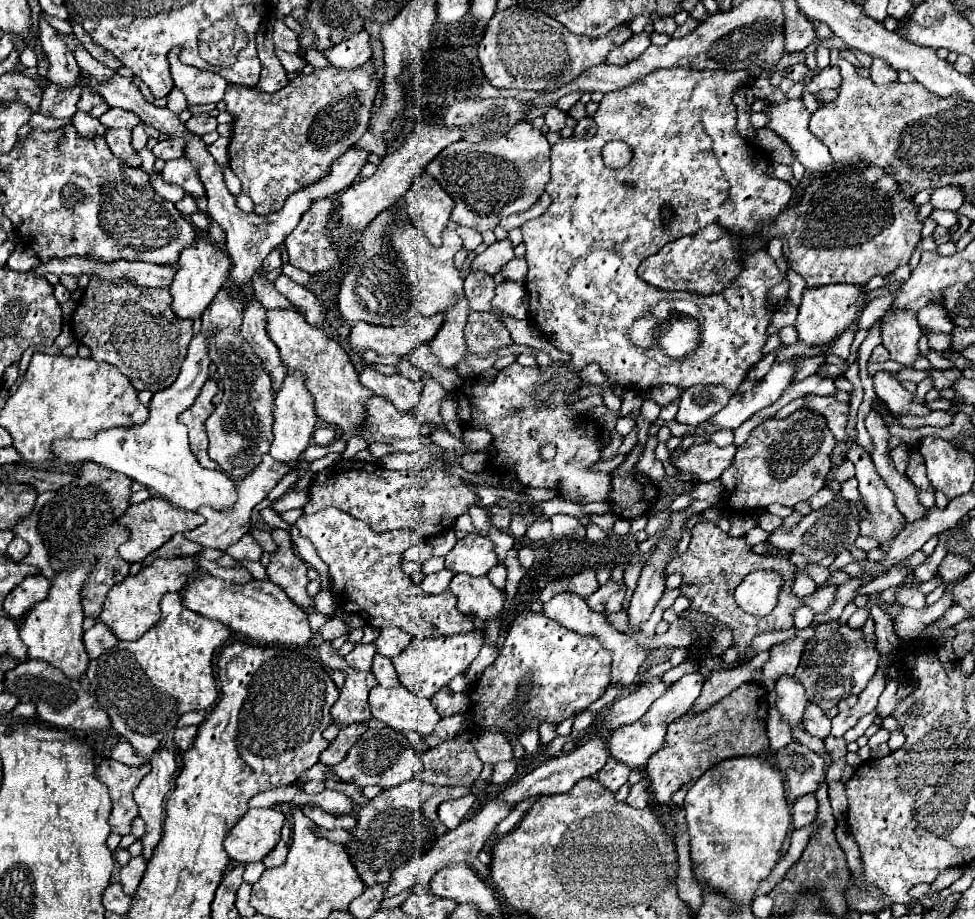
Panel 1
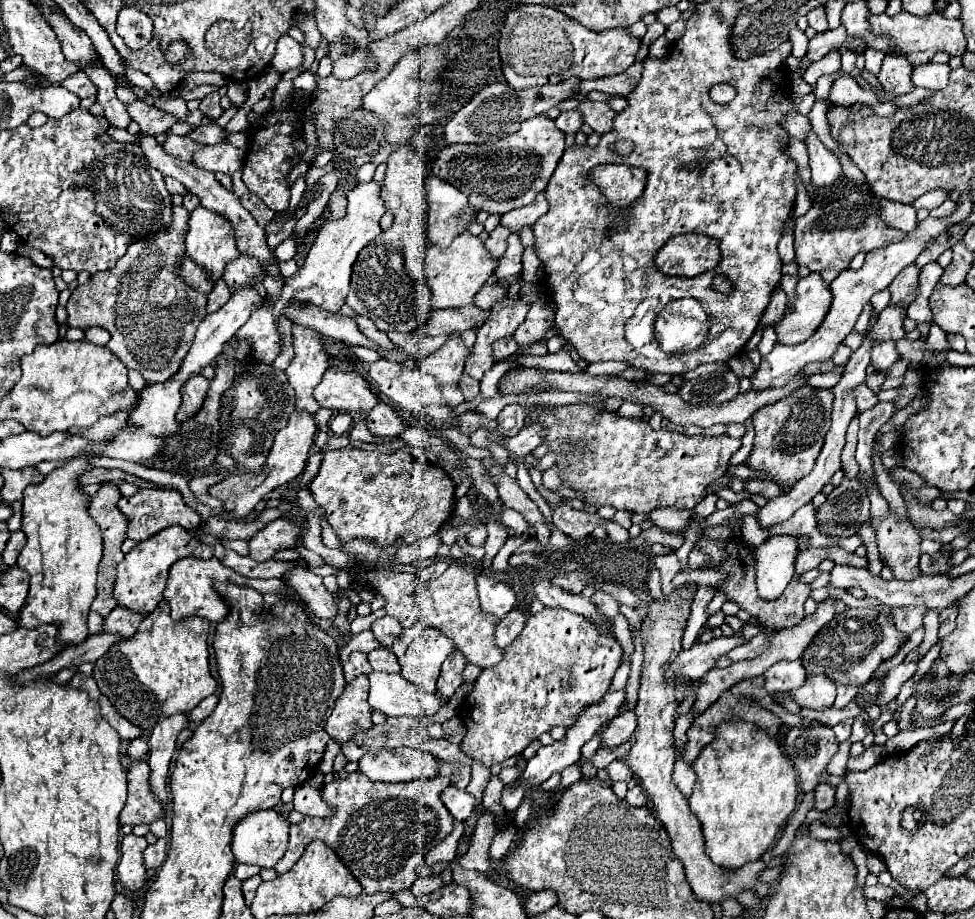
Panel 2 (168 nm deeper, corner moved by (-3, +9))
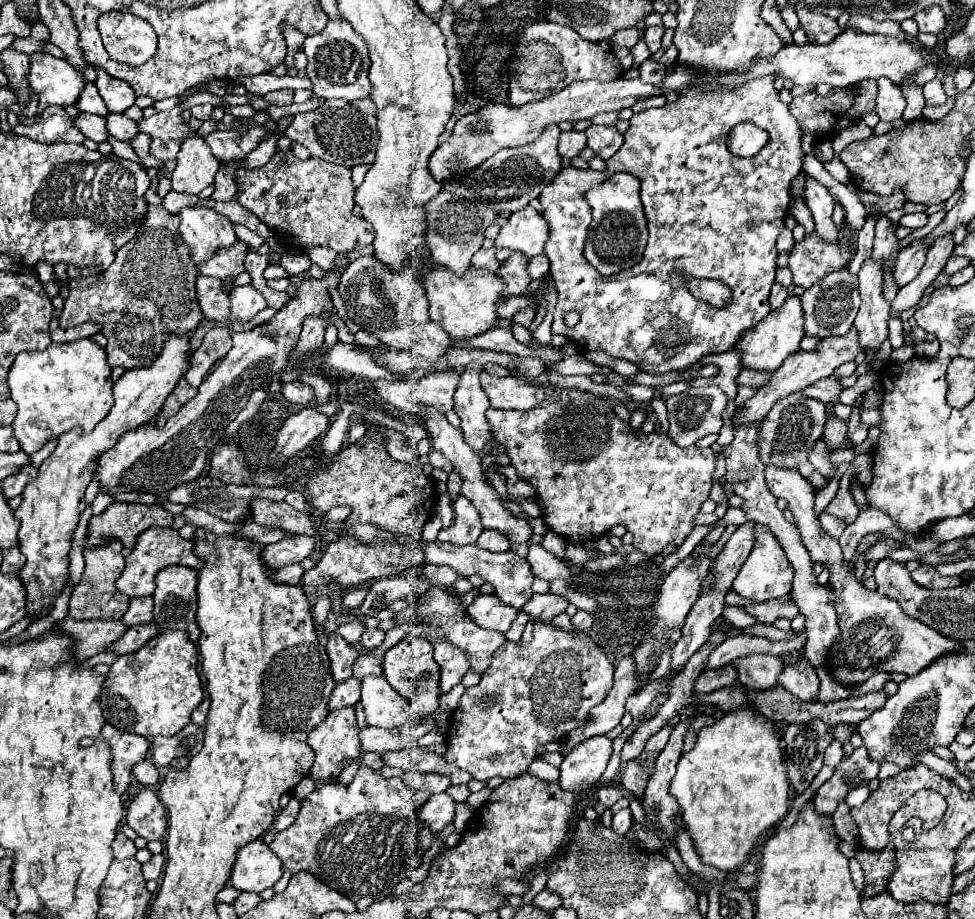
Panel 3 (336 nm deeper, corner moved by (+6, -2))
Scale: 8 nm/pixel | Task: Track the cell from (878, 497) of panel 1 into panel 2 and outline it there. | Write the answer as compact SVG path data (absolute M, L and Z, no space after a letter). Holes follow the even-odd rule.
M891 512L889 518L879 520L873 518L873 526L877 532L879 554L883 556L885 564L891 568L893 578L897 580L915 580L921 576L919 570L919 534L909 524L909 520L895 520Z

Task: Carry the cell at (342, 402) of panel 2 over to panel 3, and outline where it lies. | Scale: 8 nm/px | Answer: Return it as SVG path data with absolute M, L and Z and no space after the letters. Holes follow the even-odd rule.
M294 381L294 383L284 383L282 387L282 395L294 403L294 405L302 405L306 407L308 403L314 401L314 389L310 385L304 385L300 381Z

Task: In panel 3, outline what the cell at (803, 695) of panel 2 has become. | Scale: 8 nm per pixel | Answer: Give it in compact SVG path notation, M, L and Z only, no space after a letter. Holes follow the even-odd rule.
M808 661L786 663L780 685L796 695L800 701L816 701L820 691L820 679L816 675L816 669Z

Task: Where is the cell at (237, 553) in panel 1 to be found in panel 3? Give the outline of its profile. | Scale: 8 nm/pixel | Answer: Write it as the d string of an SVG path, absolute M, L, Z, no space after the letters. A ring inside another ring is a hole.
M290 535L262 549L262 561L268 569L282 569L300 563L314 553L316 539L310 535Z

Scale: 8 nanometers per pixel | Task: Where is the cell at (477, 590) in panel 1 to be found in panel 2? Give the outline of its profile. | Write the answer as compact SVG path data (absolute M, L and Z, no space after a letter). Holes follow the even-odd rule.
M479 574L477 590L479 590L479 600L481 600L481 610L487 614L505 618L515 608L515 592L507 584L495 578Z

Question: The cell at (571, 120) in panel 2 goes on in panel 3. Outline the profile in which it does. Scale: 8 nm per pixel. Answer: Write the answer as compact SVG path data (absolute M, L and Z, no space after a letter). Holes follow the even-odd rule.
M562 131L560 133L560 155L570 159L570 157L576 157L582 149L586 147L586 135L580 133L580 131Z

